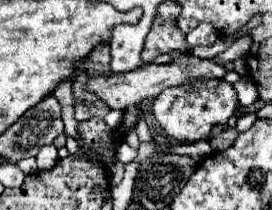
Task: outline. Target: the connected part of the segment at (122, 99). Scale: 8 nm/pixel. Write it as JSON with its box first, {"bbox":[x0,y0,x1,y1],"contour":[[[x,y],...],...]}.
{"bbox":[89,53,227,109],"contour":[[[183,53],[183,65],[179,61],[171,61],[167,65],[143,65],[141,69],[135,69],[131,73],[123,73],[123,75],[111,75],[111,77],[95,77],[89,83],[89,89],[93,93],[97,93],[111,109],[127,109],[131,105],[137,105],[145,99],[153,99],[157,97],[163,89],[173,87],[173,85],[185,85],[185,83],[193,83],[197,79],[221,79],[225,77],[227,69],[211,59],[197,59],[193,55],[185,55]]]}

